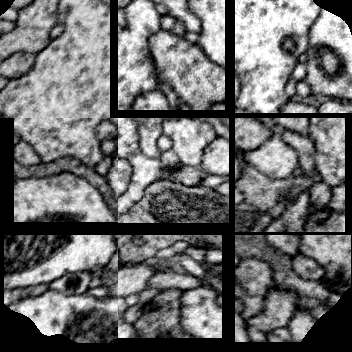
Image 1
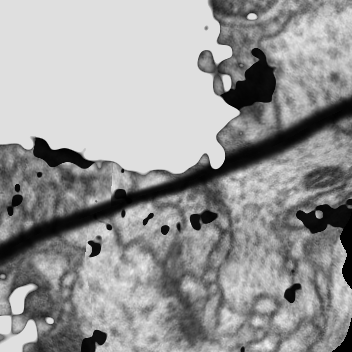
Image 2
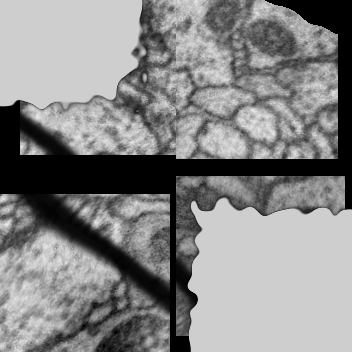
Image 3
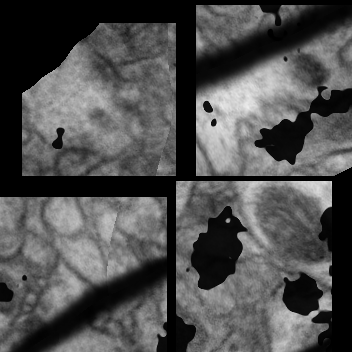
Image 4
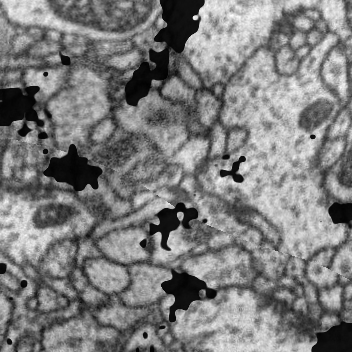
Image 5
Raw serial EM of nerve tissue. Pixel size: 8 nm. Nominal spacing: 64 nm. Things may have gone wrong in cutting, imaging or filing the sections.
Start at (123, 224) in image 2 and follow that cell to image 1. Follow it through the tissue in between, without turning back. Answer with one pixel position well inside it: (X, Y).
(194, 77)

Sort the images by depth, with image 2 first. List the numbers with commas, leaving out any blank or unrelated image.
2, 5, 3, 4, 1

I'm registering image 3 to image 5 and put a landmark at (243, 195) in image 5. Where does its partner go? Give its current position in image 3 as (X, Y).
(127, 118)

